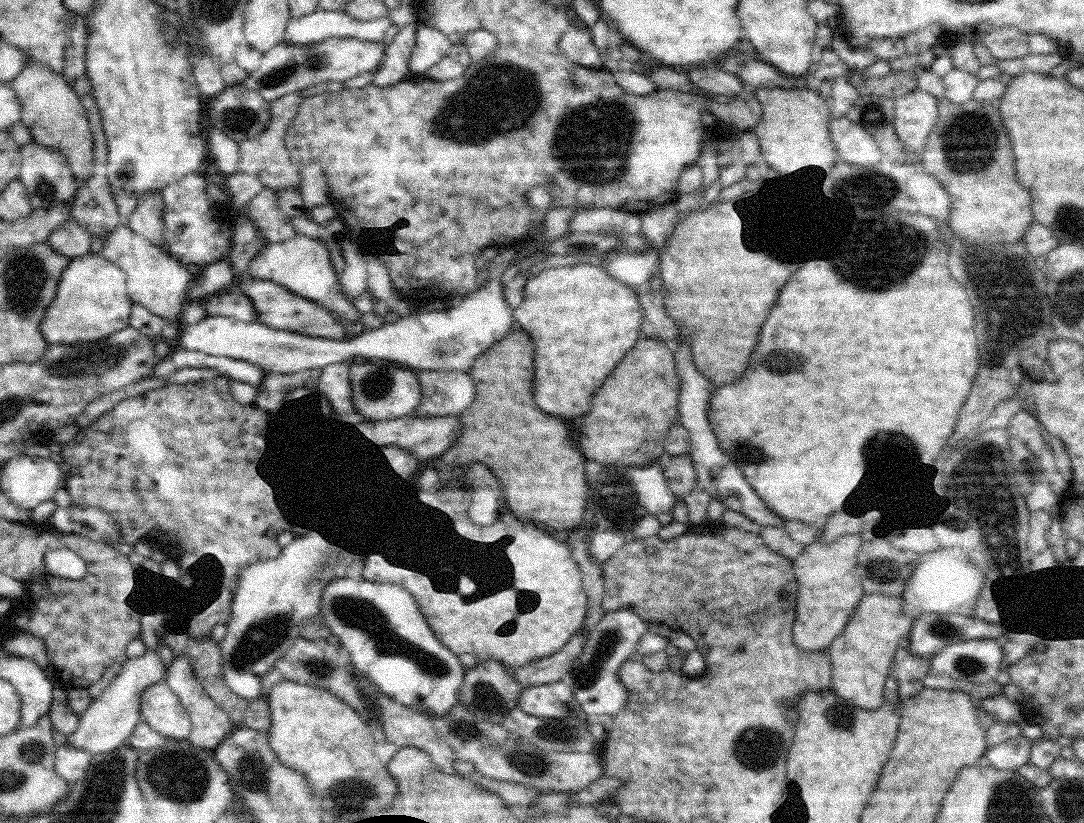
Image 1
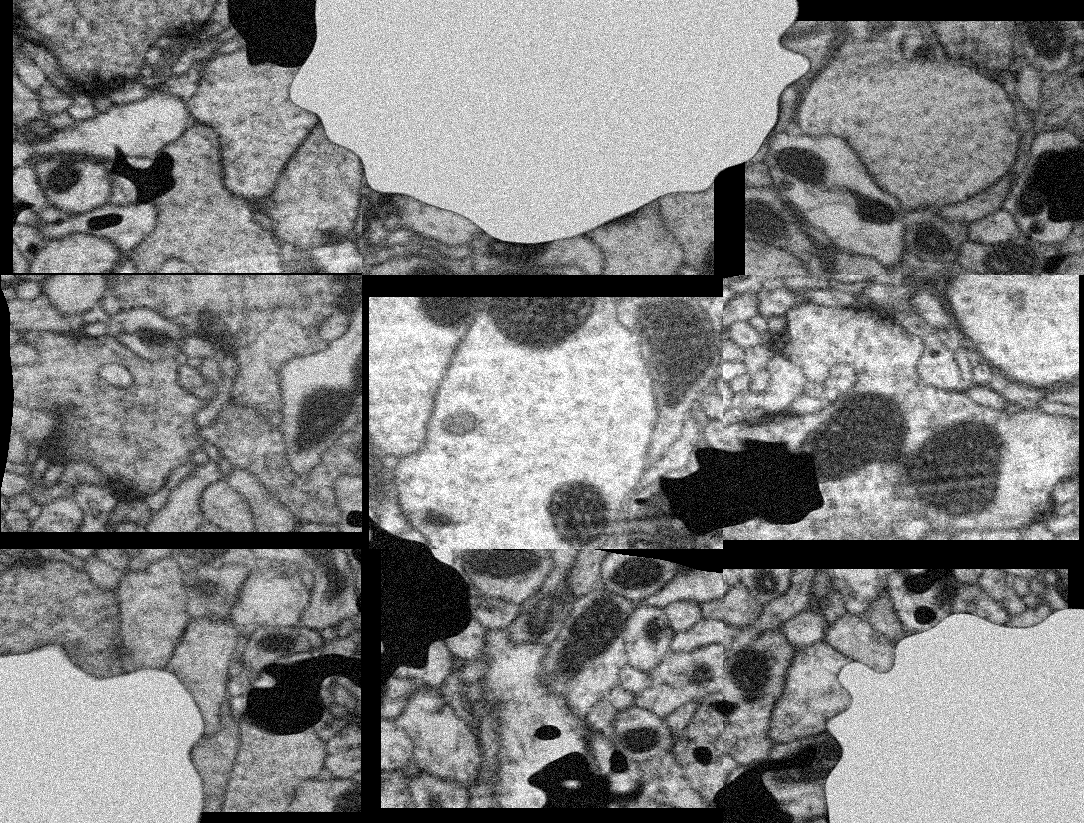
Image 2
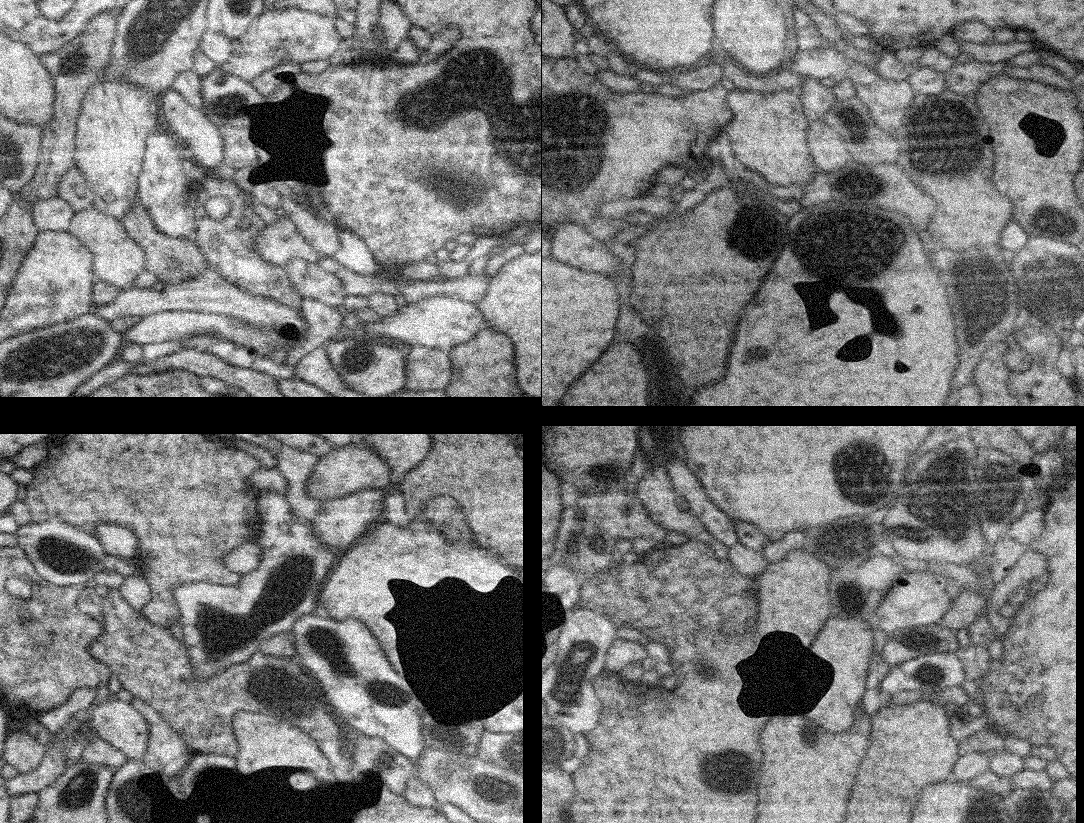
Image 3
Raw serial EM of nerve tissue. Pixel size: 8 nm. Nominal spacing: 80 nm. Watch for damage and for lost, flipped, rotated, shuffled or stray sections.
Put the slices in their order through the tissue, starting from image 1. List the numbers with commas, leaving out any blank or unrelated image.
1, 2, 3

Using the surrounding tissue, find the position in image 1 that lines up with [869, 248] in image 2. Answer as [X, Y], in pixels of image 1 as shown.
[425, 708]

